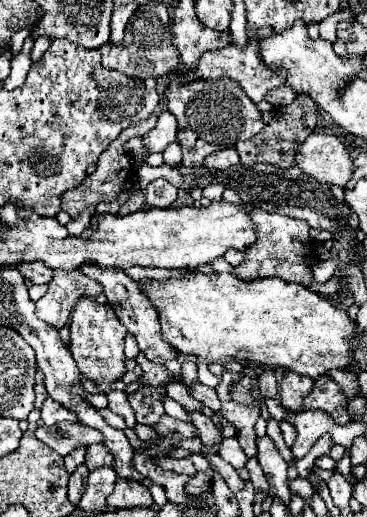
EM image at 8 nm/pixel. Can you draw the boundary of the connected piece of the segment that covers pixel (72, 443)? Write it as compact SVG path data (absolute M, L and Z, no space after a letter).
M59 422L55 426L39 426L35 430L35 436L51 450L55 450L59 456L67 456L79 446L91 446L103 442L99 430L87 428L81 422Z

